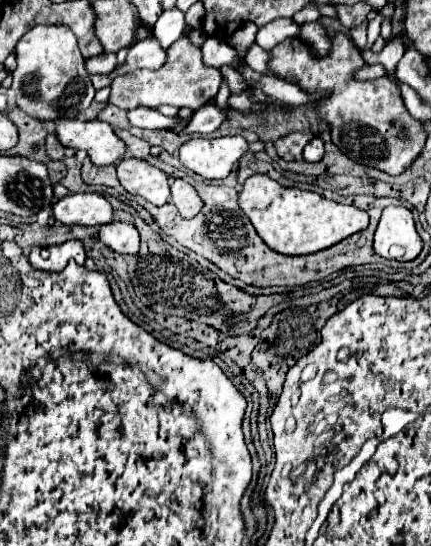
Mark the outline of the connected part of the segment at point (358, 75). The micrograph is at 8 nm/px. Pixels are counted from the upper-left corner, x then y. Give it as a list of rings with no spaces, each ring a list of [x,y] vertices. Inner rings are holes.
[[[364,65],[364,67],[356,69],[352,77],[358,81],[370,81],[387,75],[388,71],[382,65]]]

